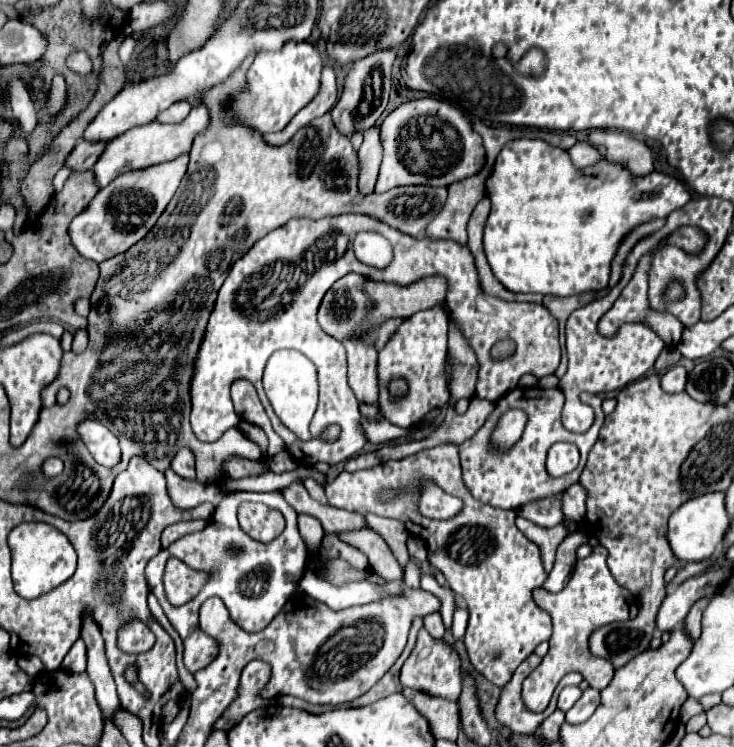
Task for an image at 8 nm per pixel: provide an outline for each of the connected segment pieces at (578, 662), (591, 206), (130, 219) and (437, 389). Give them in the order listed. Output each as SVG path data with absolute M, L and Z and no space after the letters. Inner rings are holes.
M595 545L591 555L585 559L577 559L571 579L565 585L563 591L559 593L549 593L543 587L537 587L533 591L533 601L537 607L547 611L553 621L553 635L549 639L549 651L543 657L541 665L525 679L523 683L523 701L531 711L543 711L549 705L549 699L561 681L563 675L571 671L579 671L583 679L593 687L593 689L605 689L609 681L615 675L613 665L607 659L595 657L589 653L589 635L597 627L603 627L613 621L627 621L631 619L631 603L629 603L629 593L625 587L621 587L609 567L607 567L607 551L601 545Z
M539 139L509 141L501 149L493 171L485 181L485 195L491 199L491 213L483 227L483 249L493 275L513 293L559 297L605 289L611 275L611 263L623 239L635 227L655 217L667 217L691 199L689 187L677 177L659 171L635 177L627 167L609 163L605 157L595 165L577 169L565 149Z
M183 154L167 163L162 163L143 169L143 171L129 171L119 175L113 183L101 189L87 209L77 215L69 225L69 237L73 247L85 257L95 263L115 257L117 253L125 253L131 245L143 239L149 229L157 223L159 215L165 211L167 203L175 195L189 164L189 155ZM131 191L139 195L139 199L131 199Z
M443 305L431 307L427 311L419 311L405 319L399 329L393 333L393 339L385 343L379 351L377 359L377 377L381 379L381 391L377 405L381 407L381 417L393 425L409 427L417 423L423 415L427 415L435 407L443 407L449 401L449 387L445 375L445 359L447 359L447 311ZM401 375L409 383L409 393L401 401L391 401L387 385L389 381Z

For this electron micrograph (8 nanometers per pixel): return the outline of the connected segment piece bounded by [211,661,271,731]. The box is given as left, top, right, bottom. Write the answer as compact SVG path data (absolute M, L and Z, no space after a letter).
M251 661L243 669L243 673L241 673L237 699L233 701L231 707L227 707L223 711L221 719L217 719L217 723L211 727L211 731L217 731L217 729L229 731L229 727L233 727L251 709L267 707L269 701L261 699L259 693L269 683L269 679L271 679L271 667L269 667L269 663L265 663L265 661Z

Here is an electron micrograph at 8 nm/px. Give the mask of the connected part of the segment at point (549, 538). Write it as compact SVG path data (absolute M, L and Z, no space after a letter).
M517 517L517 527L523 531L523 535L533 541L539 549L541 549L541 561L543 561L543 569L545 573L549 575L551 567L553 567L553 559L555 559L555 551L561 543L561 539L567 534L567 528L565 525L557 525L557 527L551 527L551 529L543 529L543 527L537 527L535 523L523 519L523 517Z

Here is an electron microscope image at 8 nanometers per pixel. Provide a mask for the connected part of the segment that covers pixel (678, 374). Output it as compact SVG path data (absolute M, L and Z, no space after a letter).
M675 365L671 369L667 369L667 373L661 377L661 387L667 393L679 393L685 389L685 381L687 381L687 371L681 365Z

